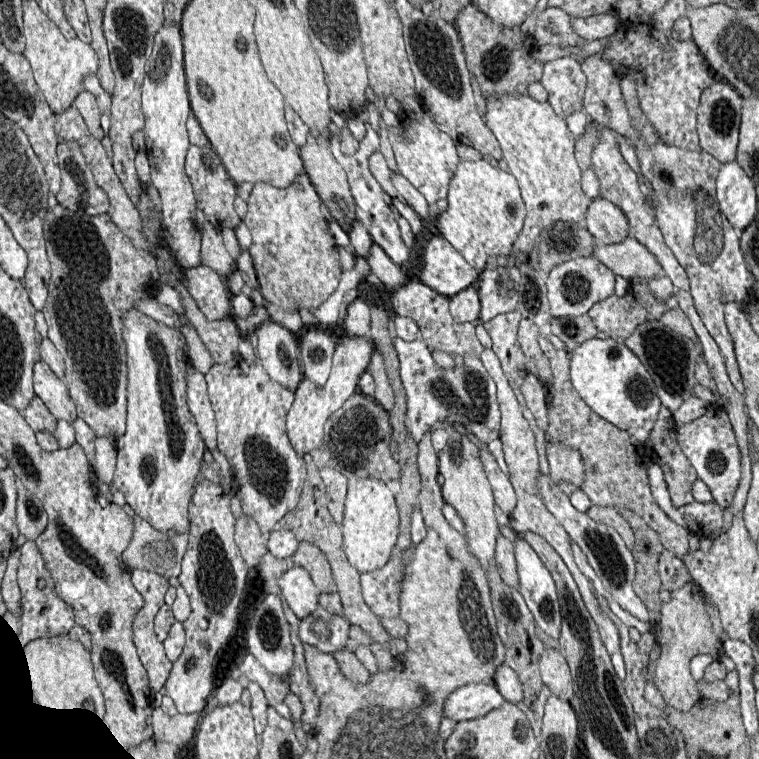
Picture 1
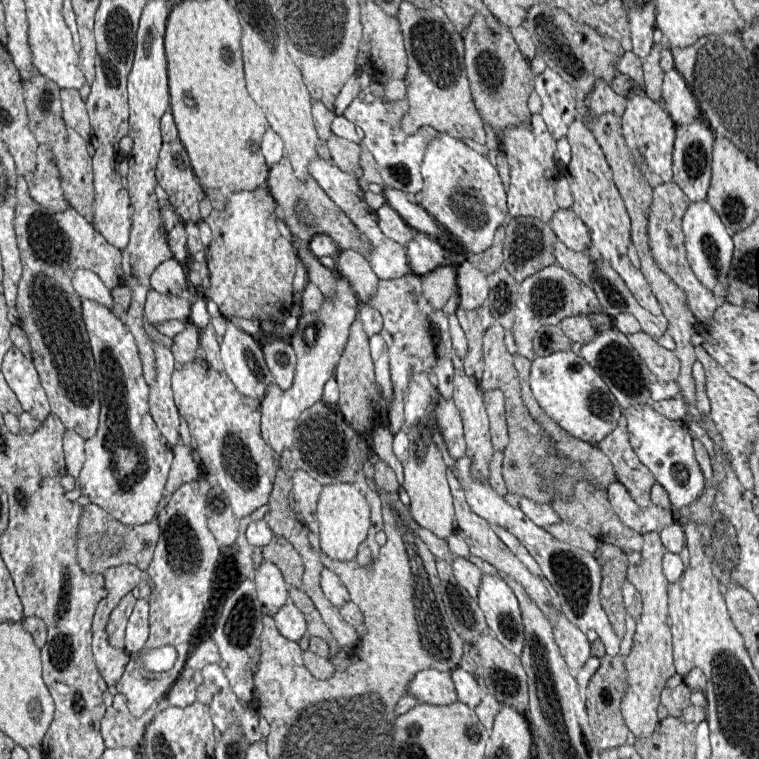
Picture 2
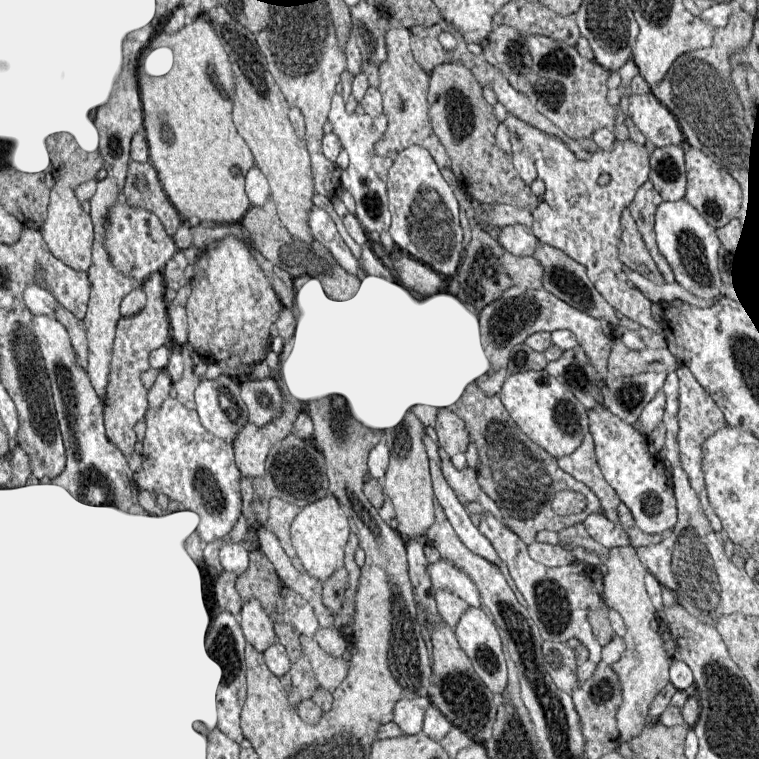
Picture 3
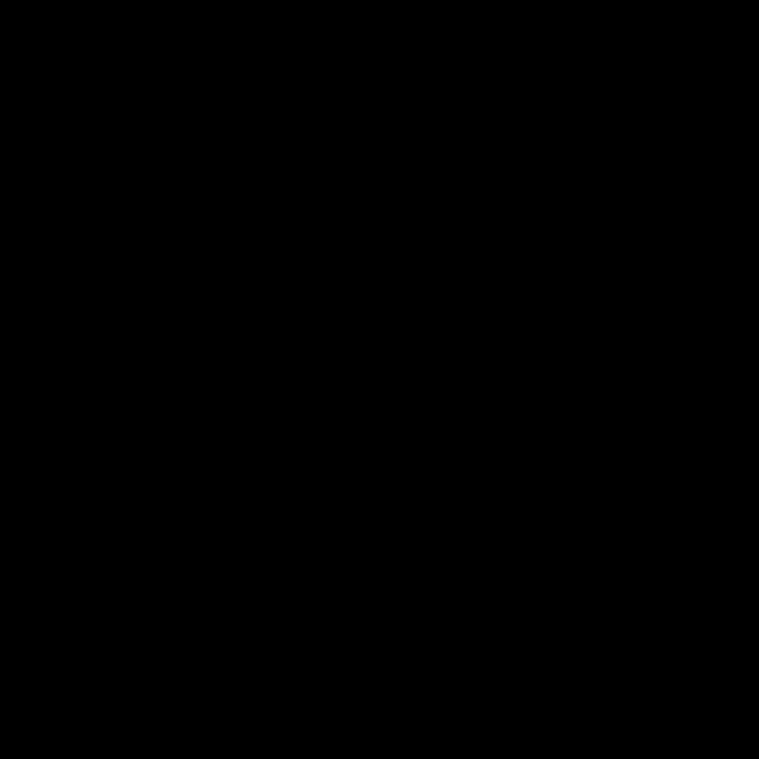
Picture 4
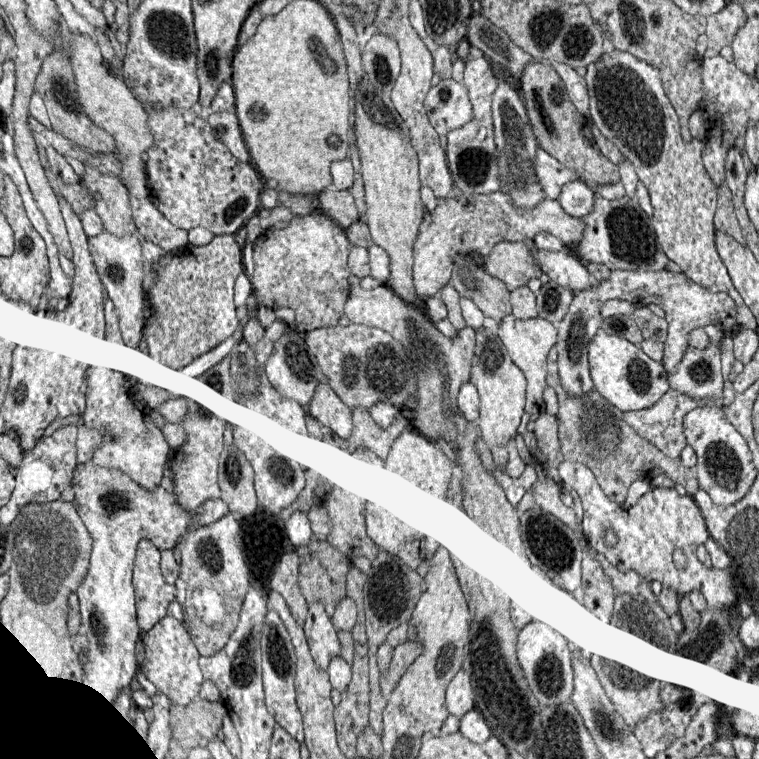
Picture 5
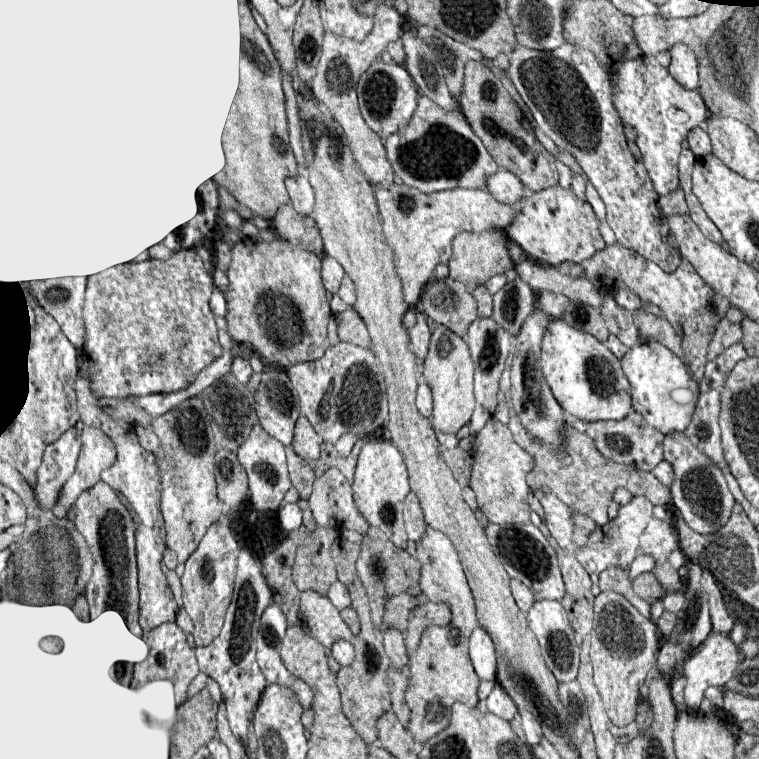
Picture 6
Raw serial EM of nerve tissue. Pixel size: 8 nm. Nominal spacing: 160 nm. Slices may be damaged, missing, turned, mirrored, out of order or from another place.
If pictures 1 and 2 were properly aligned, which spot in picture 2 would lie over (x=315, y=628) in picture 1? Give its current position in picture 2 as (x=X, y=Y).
(x=281, y=615)

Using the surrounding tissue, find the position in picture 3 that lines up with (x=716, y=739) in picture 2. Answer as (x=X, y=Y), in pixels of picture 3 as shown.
(x=705, y=743)

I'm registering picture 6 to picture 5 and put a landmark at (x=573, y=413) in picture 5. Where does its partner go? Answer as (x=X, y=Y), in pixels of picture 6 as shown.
(x=531, y=421)

